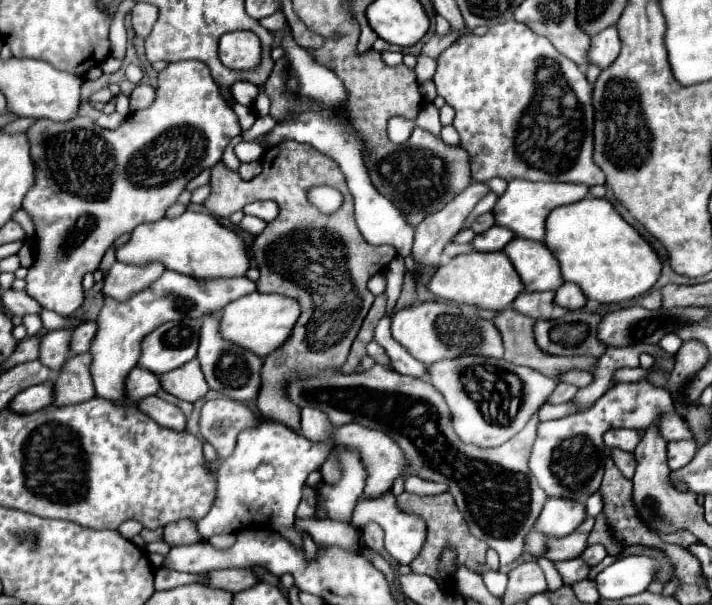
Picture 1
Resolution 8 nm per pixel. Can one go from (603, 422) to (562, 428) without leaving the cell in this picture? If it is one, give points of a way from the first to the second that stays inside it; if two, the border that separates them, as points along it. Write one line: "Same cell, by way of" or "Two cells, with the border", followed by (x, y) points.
Same cell, by way of (583, 415)

